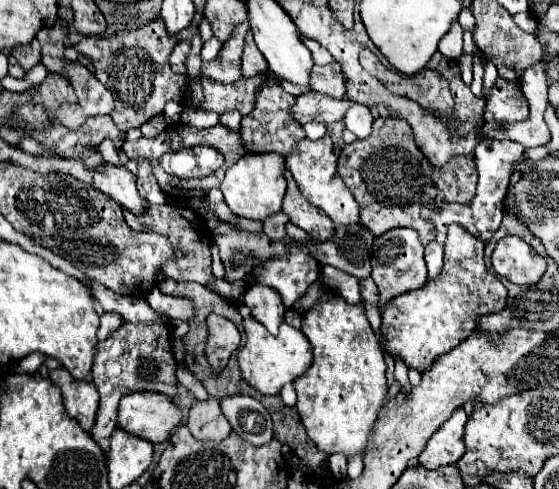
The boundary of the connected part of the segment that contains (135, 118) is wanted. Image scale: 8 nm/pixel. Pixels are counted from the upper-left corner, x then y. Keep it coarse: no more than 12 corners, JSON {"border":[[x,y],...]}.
{"border":[[157,16],[127,34],[85,36],[93,60],[113,92],[121,130],[185,102],[187,74],[169,54],[199,34],[171,36]]}

